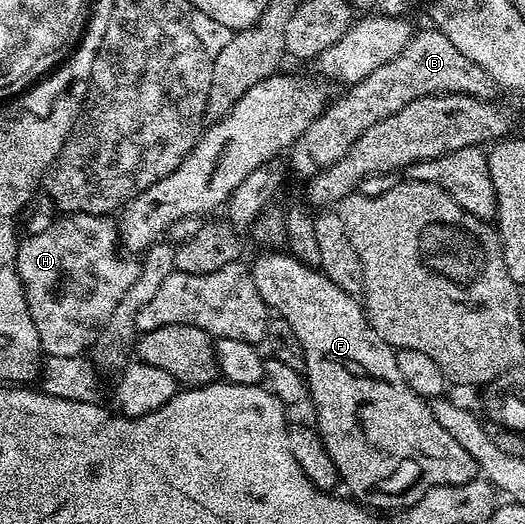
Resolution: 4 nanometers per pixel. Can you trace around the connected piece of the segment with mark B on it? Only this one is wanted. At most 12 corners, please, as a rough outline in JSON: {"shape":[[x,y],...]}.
{"shape":[[434,27],[332,100],[303,132],[315,167],[434,93],[492,96]]}

